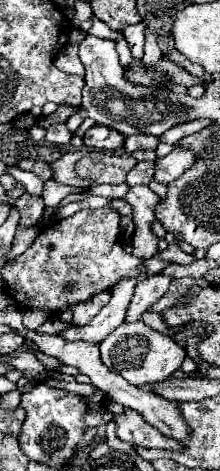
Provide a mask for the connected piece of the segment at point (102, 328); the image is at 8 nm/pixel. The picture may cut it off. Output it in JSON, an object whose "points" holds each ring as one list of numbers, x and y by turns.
{"points":[[146,273,134,277,134,279,122,279,114,289,112,289,112,297,110,301,102,307,102,311,90,319,88,325,84,327,70,327,66,329,62,335,68,341,92,341,92,343,100,343,104,337,108,337,126,317,126,309,130,305,132,293,134,293,134,285,144,279]]}

